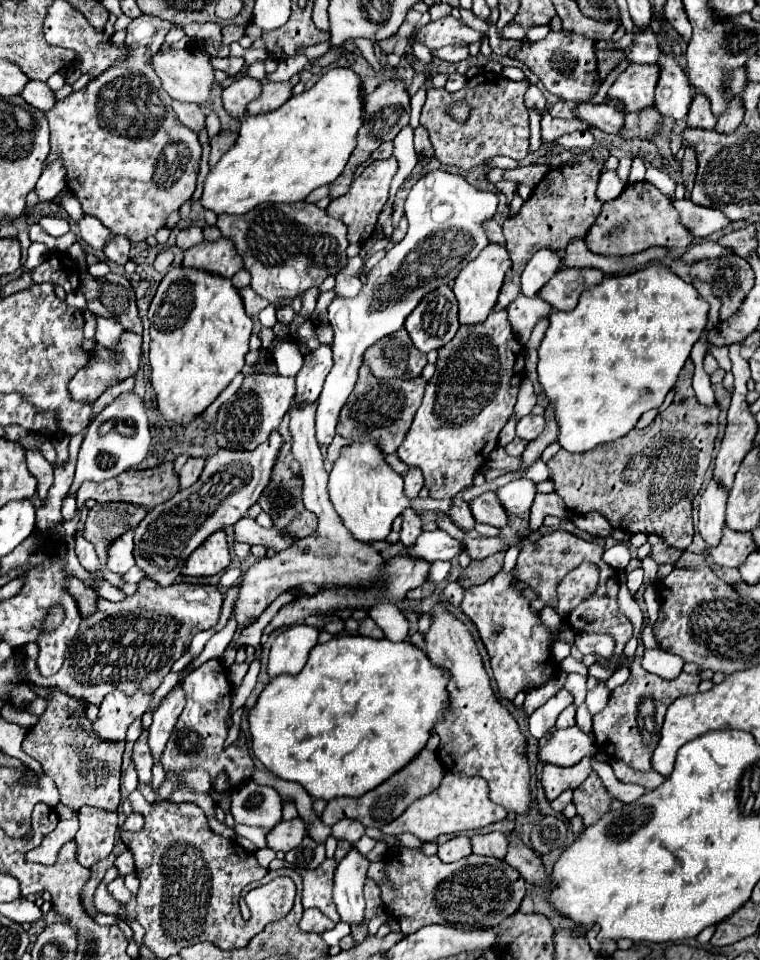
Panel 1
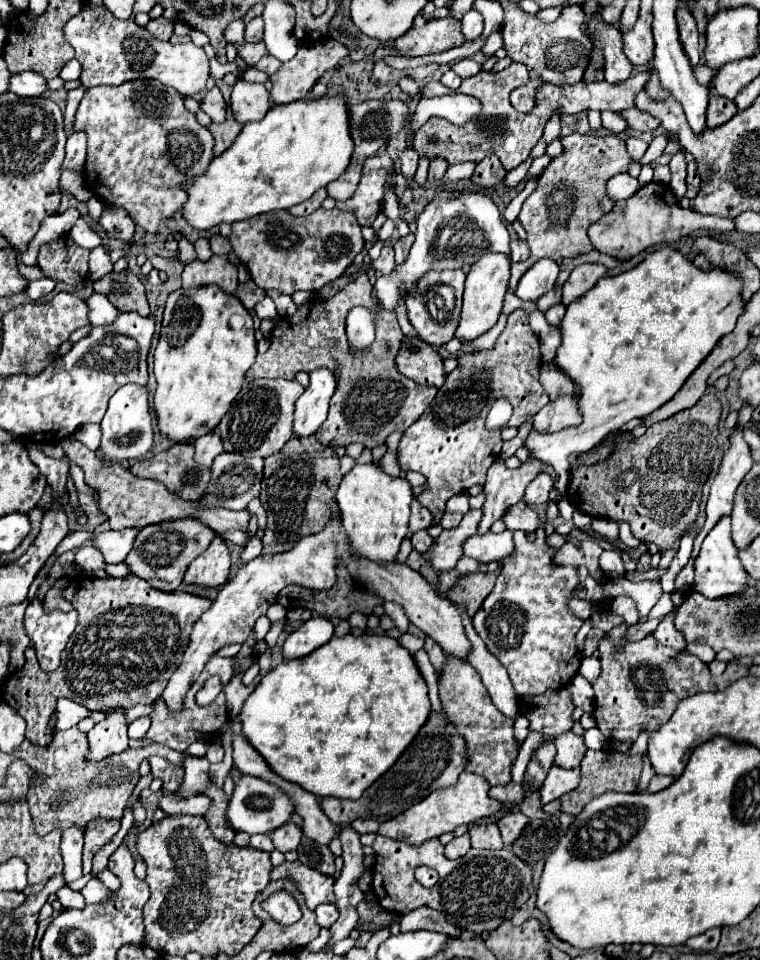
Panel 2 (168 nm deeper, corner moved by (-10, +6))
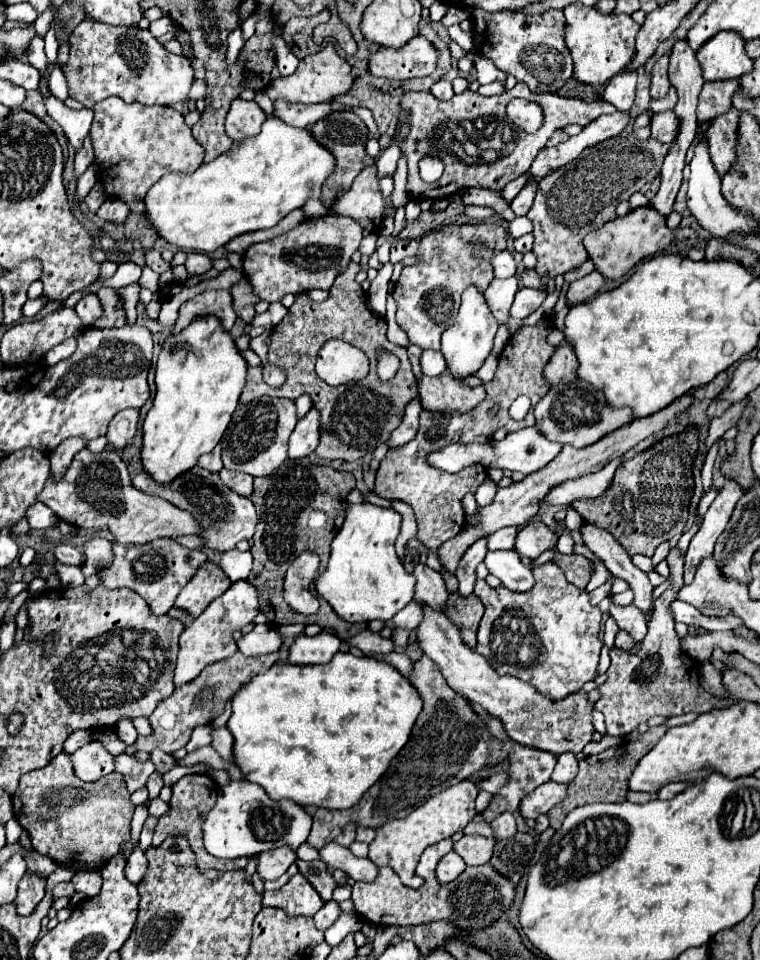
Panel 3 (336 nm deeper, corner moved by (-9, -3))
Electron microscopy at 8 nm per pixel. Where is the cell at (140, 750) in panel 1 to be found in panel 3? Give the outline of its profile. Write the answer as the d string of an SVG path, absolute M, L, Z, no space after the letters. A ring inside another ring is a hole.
M189 774L183 776L181 780L177 780L173 784L173 798L171 798L171 812L169 816L159 818L155 834L153 834L153 846L159 846L167 836L173 834L183 834L189 838L189 844L193 848L193 852L197 854L197 866L199 870L207 870L207 868L217 868L217 870L239 870L247 866L247 858L235 858L235 860L219 860L211 854L207 854L205 846L203 846L203 818L207 816L207 810L211 810L211 806L215 806L215 798L217 798L217 784L213 782L211 776L207 774Z

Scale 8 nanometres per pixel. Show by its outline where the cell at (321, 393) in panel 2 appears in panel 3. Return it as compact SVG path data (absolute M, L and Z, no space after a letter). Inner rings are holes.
M311 408L307 416L303 416L291 438L289 438L289 458L305 458L319 444L319 410Z

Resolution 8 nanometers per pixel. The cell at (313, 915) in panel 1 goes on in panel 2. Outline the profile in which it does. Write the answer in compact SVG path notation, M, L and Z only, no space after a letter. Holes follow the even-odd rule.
M324 903L316 907L316 923L320 927L330 927L338 919L338 909L334 903Z

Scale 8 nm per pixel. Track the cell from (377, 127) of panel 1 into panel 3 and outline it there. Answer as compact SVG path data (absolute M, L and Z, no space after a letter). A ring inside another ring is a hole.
M333 112L329 114L327 118L319 120L317 124L313 124L311 128L313 136L317 138L317 142L321 142L325 148L329 148L333 152L333 156L337 158L337 168L335 168L335 174L323 184L323 186L329 186L329 188L343 188L343 190L349 190L351 188L351 182L355 180L355 176L365 168L365 166L371 166L375 162L375 158L371 158L367 152L365 152L365 142L369 138L369 130L367 126L363 124L363 120L355 114L355 112Z

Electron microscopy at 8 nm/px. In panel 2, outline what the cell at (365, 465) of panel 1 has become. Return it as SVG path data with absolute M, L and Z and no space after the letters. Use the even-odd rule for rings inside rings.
M374 463L354 465L354 469L344 475L336 501L342 513L342 525L348 535L350 555L370 559L378 565L388 565L396 561L402 539L408 533L408 511L410 501L414 499L412 487L406 479L392 479ZM410 497L410 499L408 499Z

